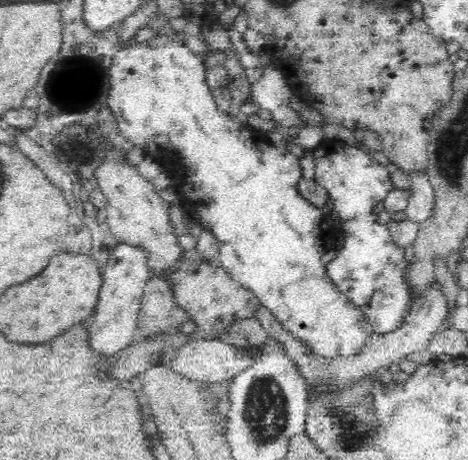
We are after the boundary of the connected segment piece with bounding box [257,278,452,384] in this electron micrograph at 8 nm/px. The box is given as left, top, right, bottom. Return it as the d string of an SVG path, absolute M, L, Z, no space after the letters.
M435 278L417 293L417 299L411 309L406 322L398 330L388 334L373 332L366 339L360 354L351 357L335 358L329 363L328 361L308 357L302 342L292 337L270 310L262 308L262 310L258 311L257 318L266 329L268 337L271 336L285 342L288 354L297 360L308 383L318 382L318 380L329 380L331 384L346 384L348 380L358 380L362 374L376 372L379 368L389 366L392 362L401 362L410 353L423 351L424 349L428 350L432 335L438 332L438 328L442 326L442 322L448 318L452 310L440 281Z

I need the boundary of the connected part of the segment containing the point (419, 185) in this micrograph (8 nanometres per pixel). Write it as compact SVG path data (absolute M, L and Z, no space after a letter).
M416 174L416 176L409 176L409 179L411 188L408 190L410 195L405 208L406 218L421 223L432 214L434 191L427 174Z

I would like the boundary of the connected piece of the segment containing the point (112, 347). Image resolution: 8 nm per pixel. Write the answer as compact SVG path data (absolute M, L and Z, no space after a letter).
M120 244L112 252L102 270L104 284L100 294L98 311L94 315L94 324L88 328L88 342L94 352L100 352L110 358L117 352L136 341L135 329L141 310L143 288L149 276L146 270L146 253L138 247Z

